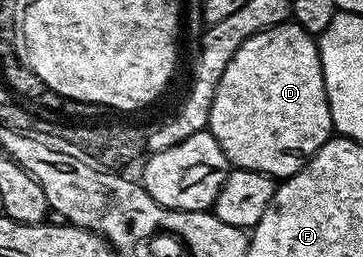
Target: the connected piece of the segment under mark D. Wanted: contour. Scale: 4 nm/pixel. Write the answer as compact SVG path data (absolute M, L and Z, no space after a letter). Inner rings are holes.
M288 23L269 27L245 39L245 43L237 47L237 55L229 59L229 67L225 67L221 83L217 83L207 129L236 169L252 169L276 179L292 177L301 171L309 158L333 136L329 99L316 38L306 33L300 25Z

